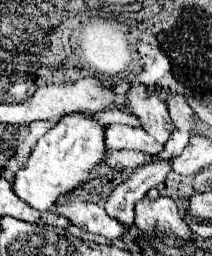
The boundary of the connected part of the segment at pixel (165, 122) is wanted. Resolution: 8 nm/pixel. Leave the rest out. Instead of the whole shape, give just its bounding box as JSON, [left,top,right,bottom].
[125,83,173,143]

